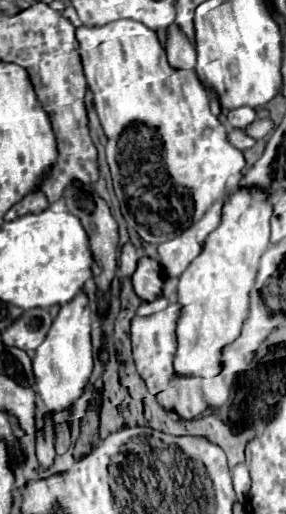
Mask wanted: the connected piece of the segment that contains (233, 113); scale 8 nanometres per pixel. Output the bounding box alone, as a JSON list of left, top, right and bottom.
[228,106,256,130]

